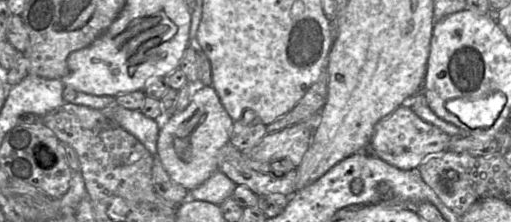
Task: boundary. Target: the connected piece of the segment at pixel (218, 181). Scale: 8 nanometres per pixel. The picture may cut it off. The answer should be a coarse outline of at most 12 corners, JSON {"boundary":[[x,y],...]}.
{"boundary":[[219,169],[189,190],[185,201],[220,205],[236,184]]}

